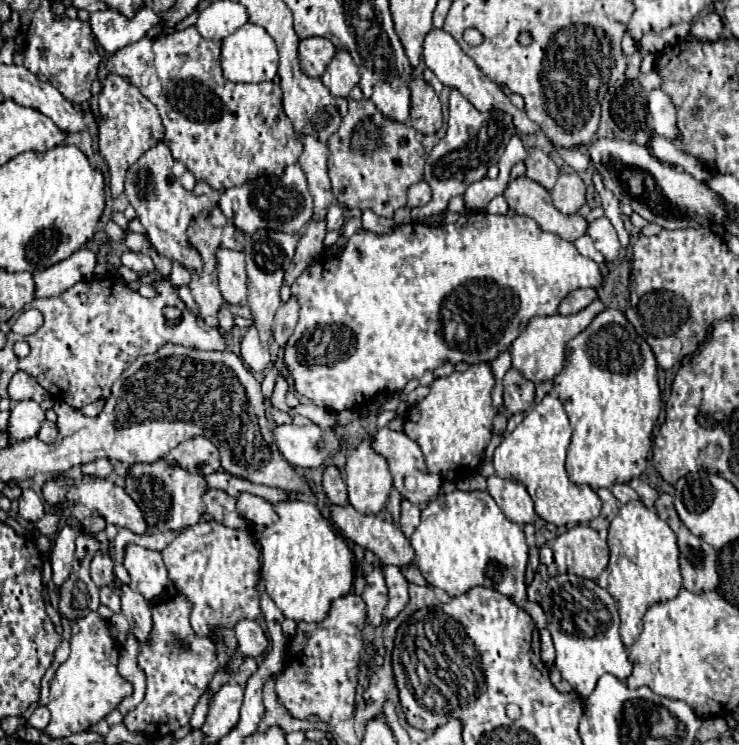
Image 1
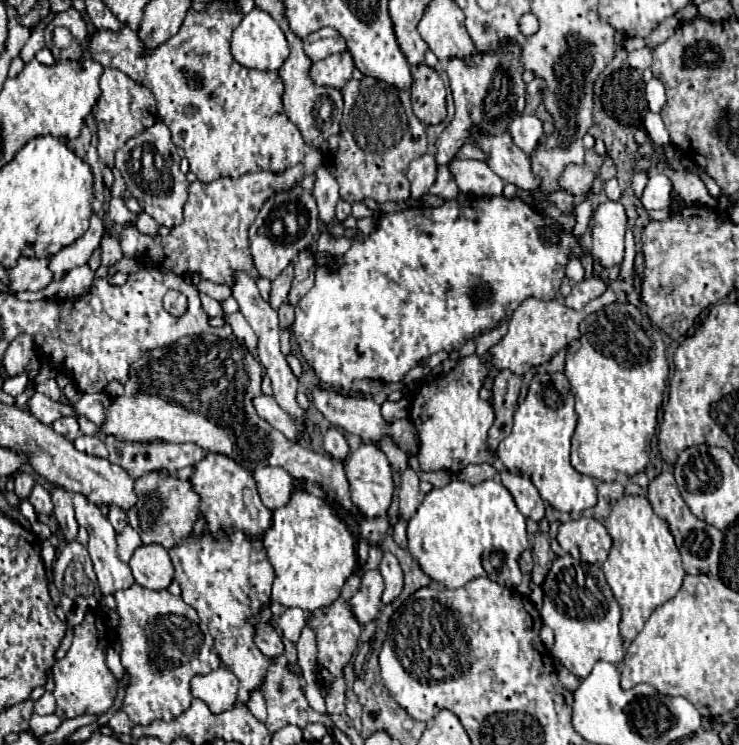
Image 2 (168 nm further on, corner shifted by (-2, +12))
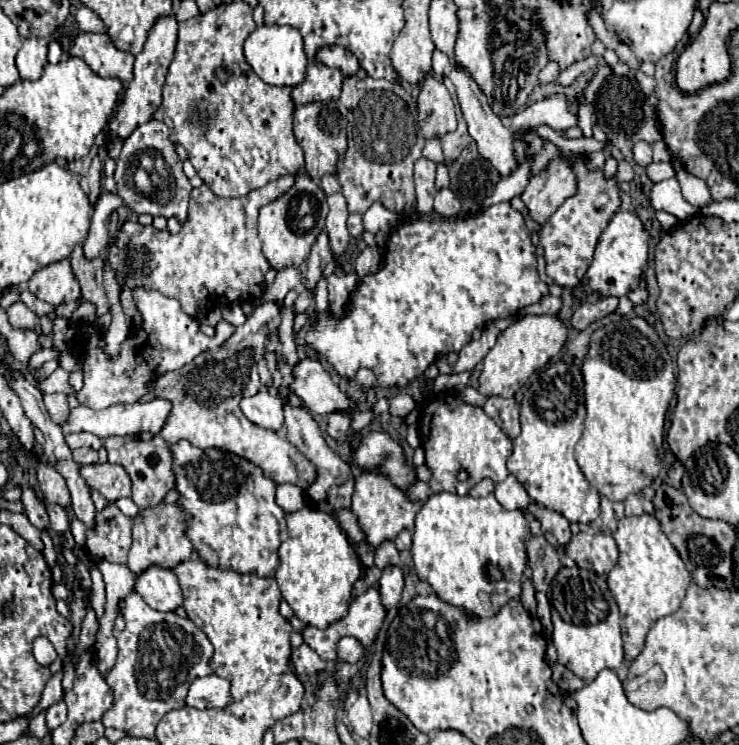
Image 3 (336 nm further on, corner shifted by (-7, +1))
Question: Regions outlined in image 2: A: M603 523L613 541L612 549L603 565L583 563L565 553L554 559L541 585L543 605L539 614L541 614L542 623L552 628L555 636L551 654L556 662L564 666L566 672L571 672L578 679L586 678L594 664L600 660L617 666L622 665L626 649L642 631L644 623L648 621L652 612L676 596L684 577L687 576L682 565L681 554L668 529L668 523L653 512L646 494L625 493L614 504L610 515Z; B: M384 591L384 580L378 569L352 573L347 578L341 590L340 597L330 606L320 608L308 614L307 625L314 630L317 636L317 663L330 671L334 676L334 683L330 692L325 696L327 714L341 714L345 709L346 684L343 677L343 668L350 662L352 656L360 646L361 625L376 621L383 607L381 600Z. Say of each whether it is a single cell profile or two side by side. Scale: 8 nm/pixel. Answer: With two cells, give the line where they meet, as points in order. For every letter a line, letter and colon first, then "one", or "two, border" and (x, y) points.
A: two, border (601, 565), (605, 580), (620, 608), (618, 631), (625, 649)
B: two, border (361, 574), (357, 590), (347, 600), (351, 613), (361, 624)

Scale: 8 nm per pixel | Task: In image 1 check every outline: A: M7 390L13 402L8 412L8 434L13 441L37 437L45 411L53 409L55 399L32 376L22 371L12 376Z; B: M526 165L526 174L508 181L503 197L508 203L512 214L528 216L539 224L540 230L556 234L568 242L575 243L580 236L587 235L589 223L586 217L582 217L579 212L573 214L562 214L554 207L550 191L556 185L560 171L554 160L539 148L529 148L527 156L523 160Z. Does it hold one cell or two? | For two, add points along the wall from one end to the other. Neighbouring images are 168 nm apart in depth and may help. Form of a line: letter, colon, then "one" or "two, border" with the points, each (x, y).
A: two, border (13, 402), (31, 399), (45, 410)
B: two, border (523, 176), (539, 183), (549, 191)

